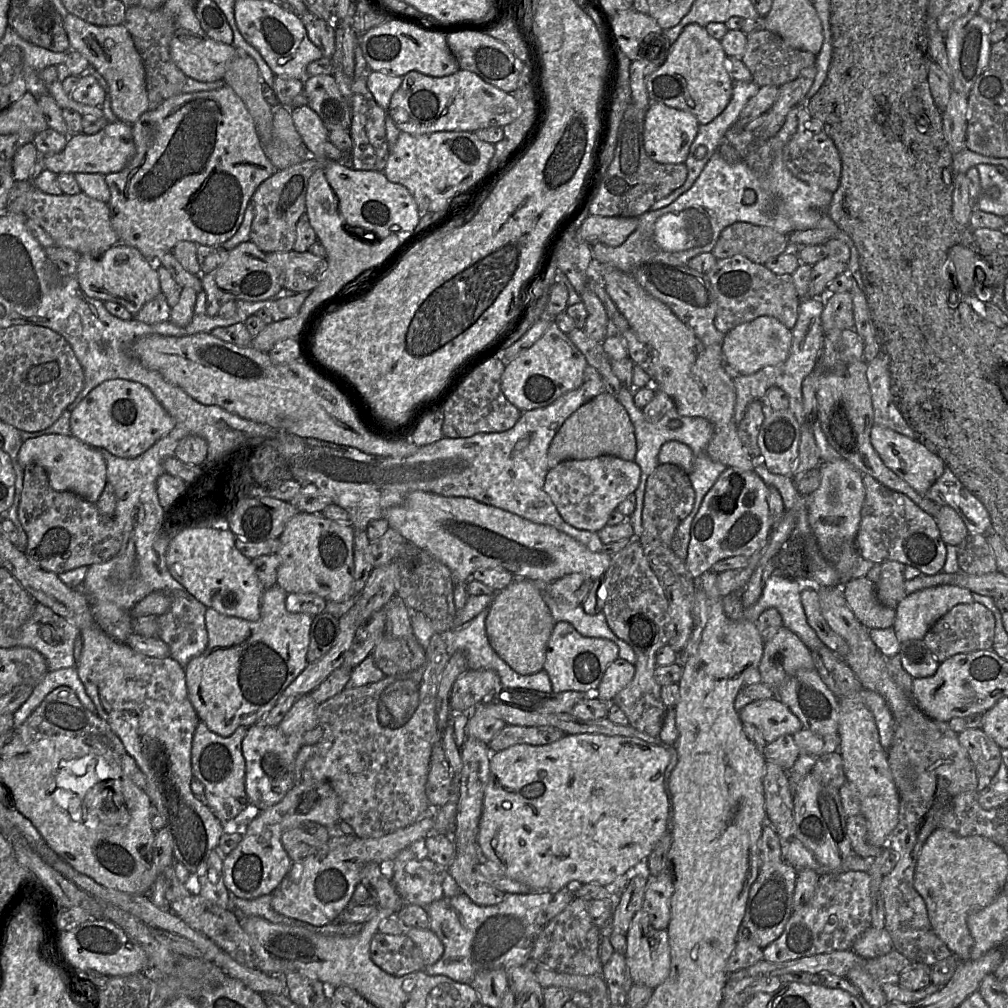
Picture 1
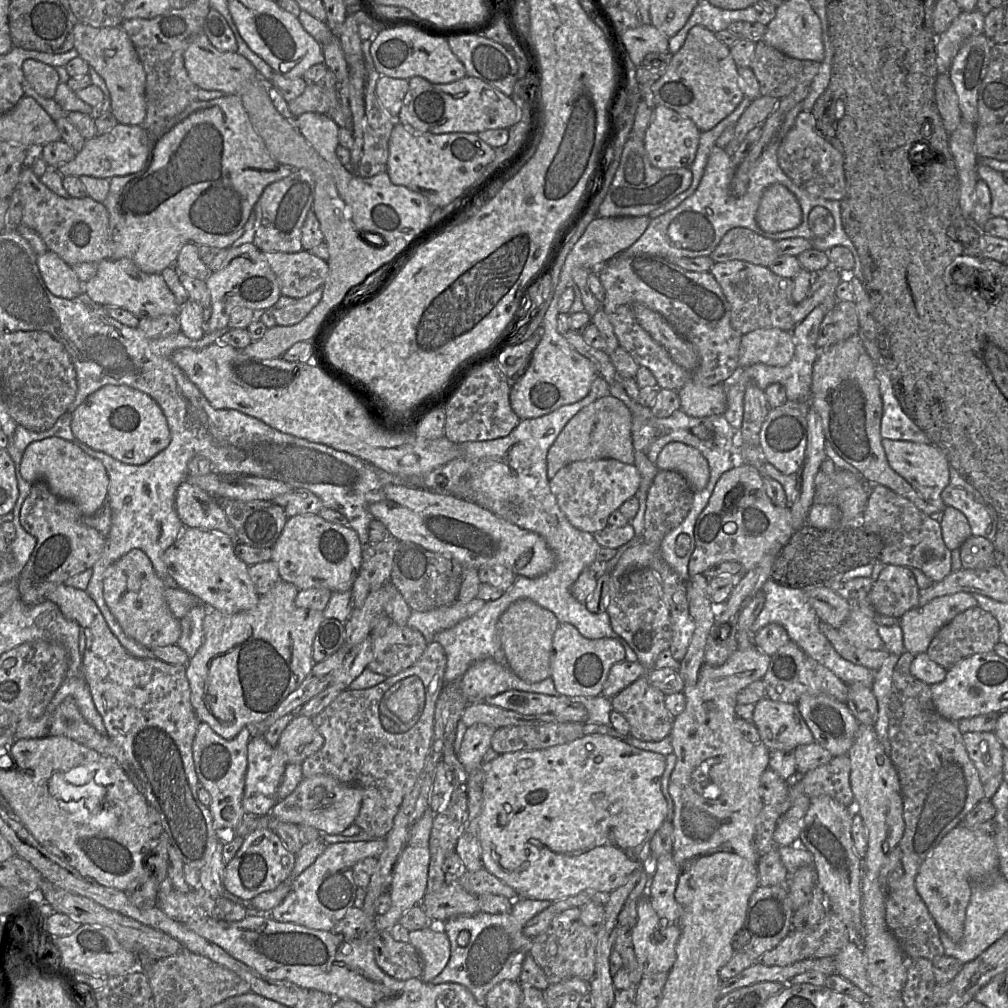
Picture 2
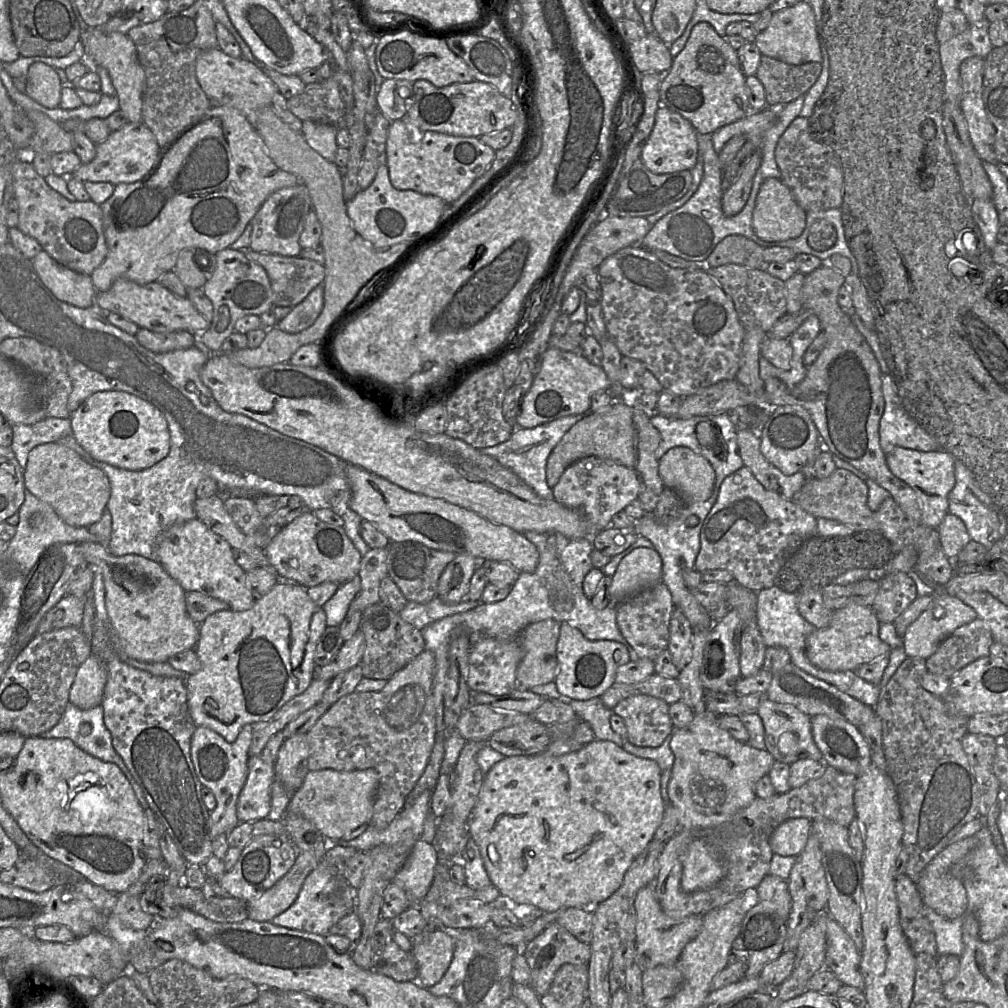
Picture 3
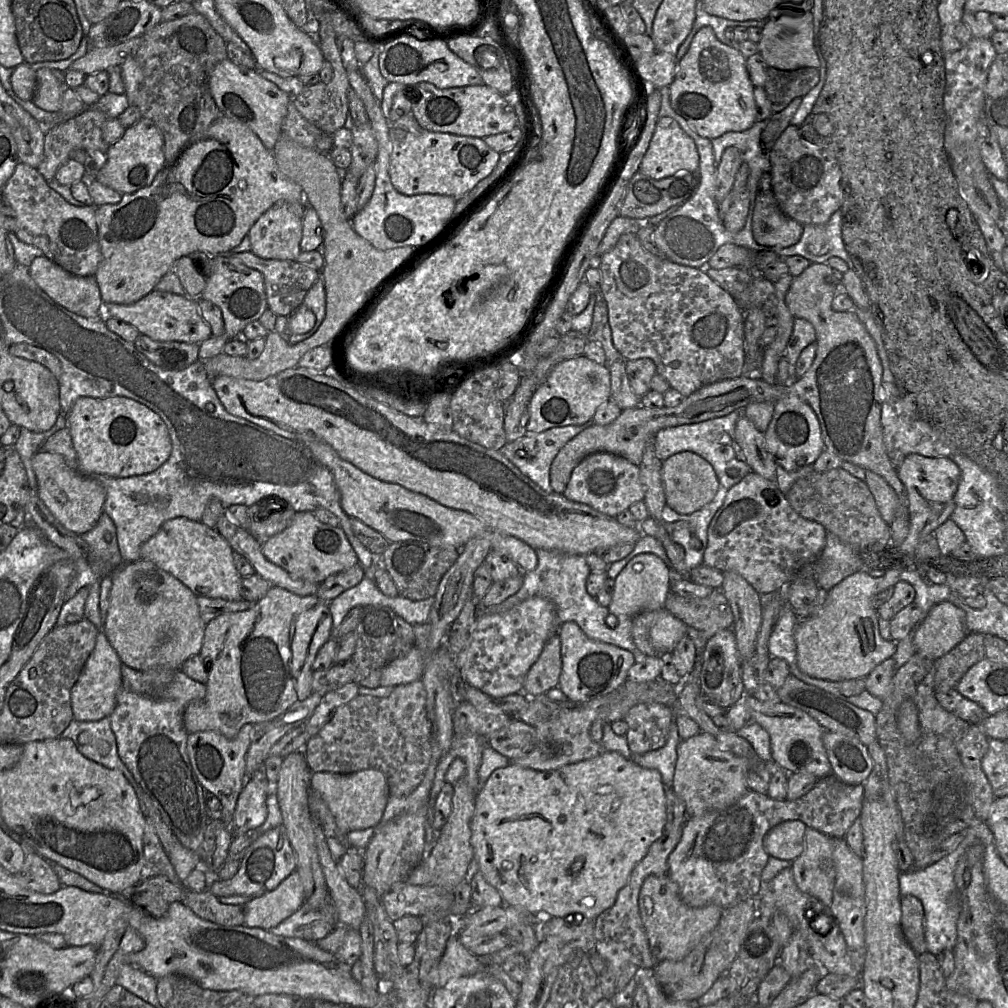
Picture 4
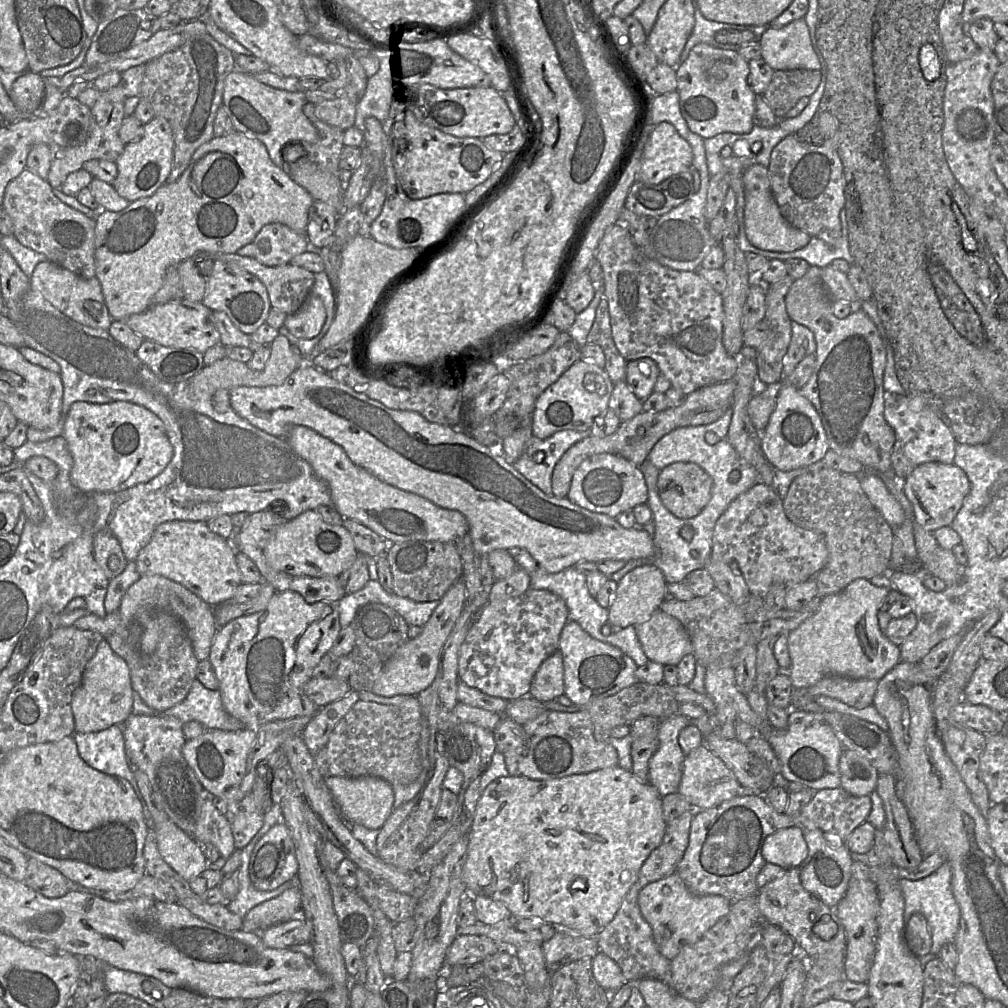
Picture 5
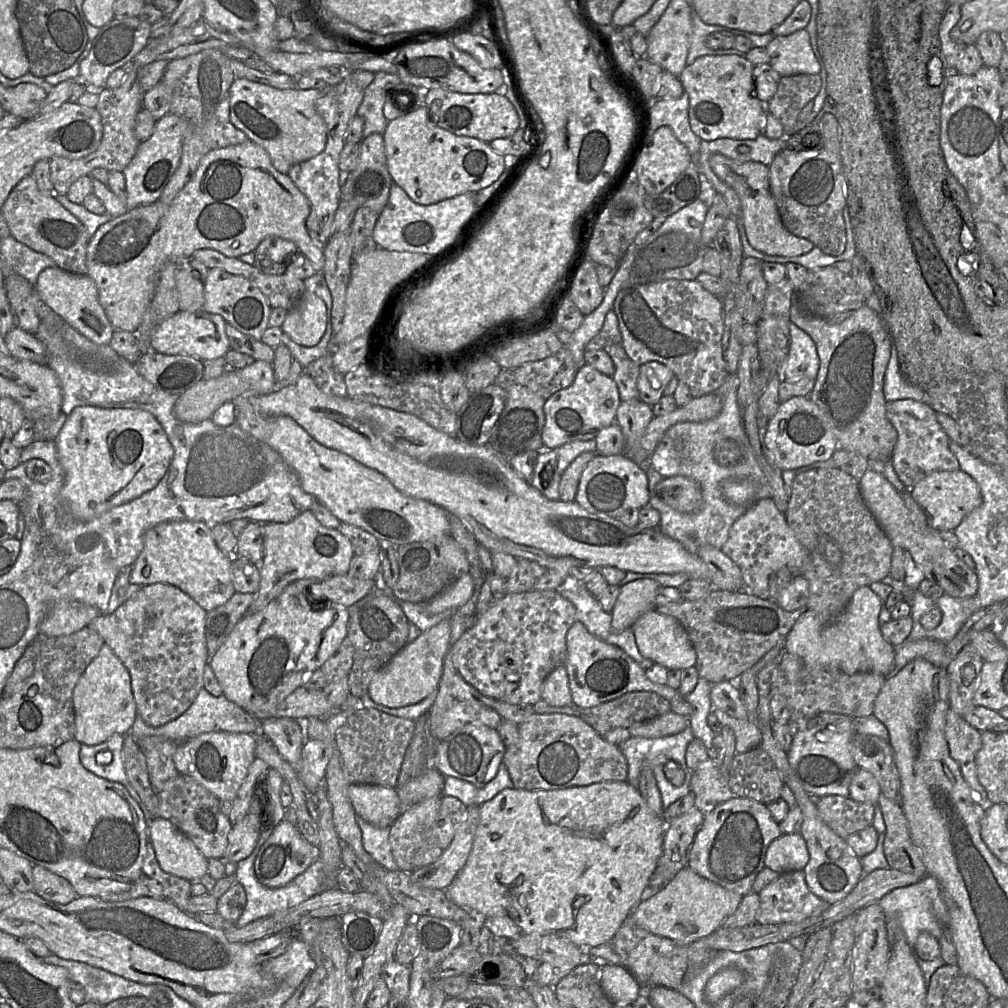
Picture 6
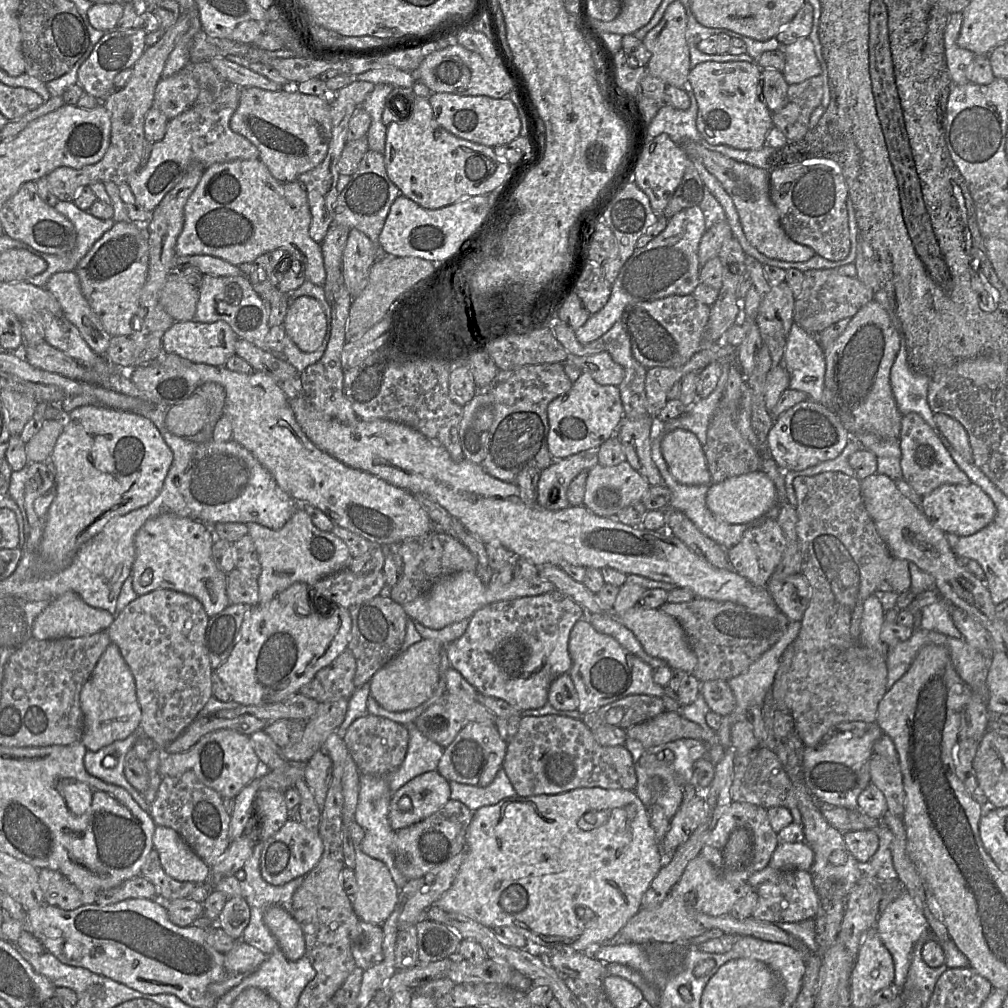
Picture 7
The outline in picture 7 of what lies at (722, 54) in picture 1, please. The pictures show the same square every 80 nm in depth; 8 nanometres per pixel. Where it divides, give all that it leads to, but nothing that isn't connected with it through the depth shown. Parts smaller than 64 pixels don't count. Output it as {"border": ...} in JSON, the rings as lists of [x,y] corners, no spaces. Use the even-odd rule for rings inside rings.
{"border":[[[732,60],[704,61],[691,68],[688,86],[695,94],[698,111],[696,126],[711,145],[727,145],[740,150],[758,150],[774,127],[772,111],[762,94],[762,68],[757,62]]]}

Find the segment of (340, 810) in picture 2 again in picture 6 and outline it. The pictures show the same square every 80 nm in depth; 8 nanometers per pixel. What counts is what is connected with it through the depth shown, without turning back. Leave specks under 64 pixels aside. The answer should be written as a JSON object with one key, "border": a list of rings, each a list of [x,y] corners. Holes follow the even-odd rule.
{"border":[[[350,783],[348,796],[357,817],[376,827],[390,827],[401,813],[397,789],[393,787]]]}

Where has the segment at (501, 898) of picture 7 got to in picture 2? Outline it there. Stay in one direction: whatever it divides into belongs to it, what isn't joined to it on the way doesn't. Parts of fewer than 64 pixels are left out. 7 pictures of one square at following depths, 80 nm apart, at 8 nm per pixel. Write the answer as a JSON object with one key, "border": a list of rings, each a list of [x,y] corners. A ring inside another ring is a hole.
{"border":[[[584,734],[571,742],[538,750],[520,750],[500,754],[485,764],[482,810],[478,821],[478,838],[483,866],[513,888],[518,897],[548,900],[552,903],[582,891],[607,896],[620,887],[638,868],[651,860],[650,843],[657,830],[667,820],[668,806],[661,790],[666,757],[629,745],[625,740],[603,734]]]}

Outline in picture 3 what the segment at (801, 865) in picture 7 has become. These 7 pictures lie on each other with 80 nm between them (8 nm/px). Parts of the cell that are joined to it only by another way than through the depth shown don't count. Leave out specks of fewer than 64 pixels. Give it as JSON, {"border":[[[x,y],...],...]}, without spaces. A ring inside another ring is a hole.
{"border":[[[791,818],[782,822],[770,836],[769,844],[774,854],[798,856],[805,848],[811,821],[807,818]]]}

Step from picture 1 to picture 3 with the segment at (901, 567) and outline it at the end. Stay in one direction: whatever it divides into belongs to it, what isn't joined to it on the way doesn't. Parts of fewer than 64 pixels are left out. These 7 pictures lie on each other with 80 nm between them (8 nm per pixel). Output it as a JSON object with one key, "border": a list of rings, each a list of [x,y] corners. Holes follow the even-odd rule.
{"border":[[[905,572],[887,573],[878,581],[870,609],[879,623],[893,621],[916,599],[916,585]]]}

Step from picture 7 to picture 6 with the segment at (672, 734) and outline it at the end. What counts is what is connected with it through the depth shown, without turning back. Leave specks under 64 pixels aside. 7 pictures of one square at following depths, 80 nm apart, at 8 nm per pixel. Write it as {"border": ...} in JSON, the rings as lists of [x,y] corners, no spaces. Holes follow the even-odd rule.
{"border":[[[668,712],[653,719],[635,723],[627,729],[631,737],[662,738],[679,734],[688,727],[688,717]]]}

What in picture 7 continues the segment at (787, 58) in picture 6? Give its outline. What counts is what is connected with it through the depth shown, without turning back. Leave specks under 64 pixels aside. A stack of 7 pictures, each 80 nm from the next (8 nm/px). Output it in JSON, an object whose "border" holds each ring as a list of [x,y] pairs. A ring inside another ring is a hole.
{"border":[[[803,37],[791,44],[781,45],[785,56],[783,76],[787,83],[800,83],[810,77],[821,75],[821,64],[810,37]]]}

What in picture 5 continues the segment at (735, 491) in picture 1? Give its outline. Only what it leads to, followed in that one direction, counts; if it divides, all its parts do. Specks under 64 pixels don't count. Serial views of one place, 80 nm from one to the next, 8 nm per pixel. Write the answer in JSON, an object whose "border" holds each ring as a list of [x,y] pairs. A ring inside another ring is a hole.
{"border":[[[762,481],[733,500],[717,520],[710,560],[736,564],[752,596],[764,598],[775,583],[789,586],[813,579],[828,556],[824,537],[793,524],[783,510],[783,499]]]}

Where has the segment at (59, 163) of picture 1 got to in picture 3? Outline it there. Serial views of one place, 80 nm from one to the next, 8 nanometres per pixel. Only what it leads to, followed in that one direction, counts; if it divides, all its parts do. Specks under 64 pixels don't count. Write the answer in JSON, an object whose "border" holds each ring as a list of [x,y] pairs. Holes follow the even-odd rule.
{"border":[[[128,123],[122,128],[110,133],[108,138],[96,144],[96,156],[87,163],[81,164],[68,177],[91,182],[133,183],[143,179],[158,164],[162,149],[157,143],[153,132],[143,123]]]}

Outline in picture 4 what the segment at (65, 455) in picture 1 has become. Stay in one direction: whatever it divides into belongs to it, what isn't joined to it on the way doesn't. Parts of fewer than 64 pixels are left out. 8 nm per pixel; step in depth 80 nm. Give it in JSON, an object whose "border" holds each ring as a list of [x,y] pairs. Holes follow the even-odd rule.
{"border":[[[38,451],[31,460],[37,478],[37,495],[68,530],[83,536],[98,522],[103,513],[106,491],[99,479],[84,479],[84,473],[70,468],[64,458],[56,453]]]}

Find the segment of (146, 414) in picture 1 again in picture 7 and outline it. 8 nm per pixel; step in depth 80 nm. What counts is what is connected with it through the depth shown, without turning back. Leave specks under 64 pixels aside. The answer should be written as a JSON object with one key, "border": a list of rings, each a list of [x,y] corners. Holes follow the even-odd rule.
{"border":[[[82,406],[66,415],[65,426],[51,460],[56,468],[56,496],[47,513],[35,575],[51,575],[66,569],[79,548],[100,533],[111,519],[151,503],[163,487],[173,453],[148,418],[104,407]]]}

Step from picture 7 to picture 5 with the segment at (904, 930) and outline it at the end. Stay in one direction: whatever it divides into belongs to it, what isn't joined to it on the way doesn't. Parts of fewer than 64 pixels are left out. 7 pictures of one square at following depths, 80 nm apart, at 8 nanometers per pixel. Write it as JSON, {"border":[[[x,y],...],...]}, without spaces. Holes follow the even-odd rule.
{"border":[[[945,861],[929,876],[919,880],[899,879],[899,886],[904,898],[904,928],[913,914],[922,914],[932,937],[930,953],[938,956],[943,945],[954,943],[959,929],[960,908],[952,891],[950,865]]]}

